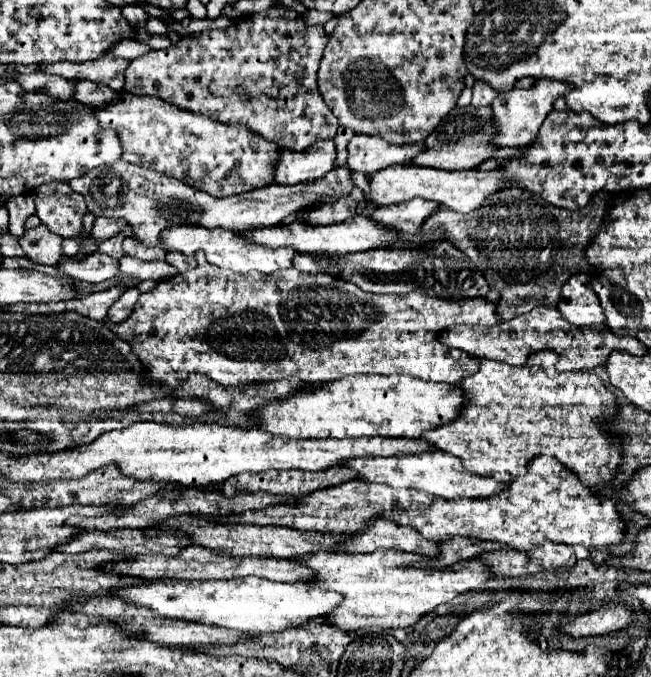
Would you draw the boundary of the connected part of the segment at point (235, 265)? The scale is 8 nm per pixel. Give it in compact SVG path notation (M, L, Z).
M171 226L161 230L159 234L159 246L169 252L169 250L177 250L185 256L195 256L197 250L205 252L205 258L209 264L219 266L219 268L227 268L239 274L257 270L263 274L271 274L273 270L281 270L281 268L289 268L295 250L293 248L267 248L267 246L257 246L257 244L249 244L245 240L241 240L237 234L229 232L229 230L209 230L203 226Z

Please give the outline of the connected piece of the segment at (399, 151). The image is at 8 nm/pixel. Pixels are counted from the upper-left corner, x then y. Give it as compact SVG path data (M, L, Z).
M355 134L347 146L349 150L349 168L371 174L373 170L381 170L381 166L393 166L393 164L409 164L419 152L423 142L409 144L409 146L397 146L389 144L383 138L369 136L369 134Z

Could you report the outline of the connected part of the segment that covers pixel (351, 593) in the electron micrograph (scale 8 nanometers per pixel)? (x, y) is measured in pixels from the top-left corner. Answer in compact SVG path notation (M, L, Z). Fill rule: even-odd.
M375 550L371 554L315 552L289 560L313 570L313 578L305 582L307 586L317 586L323 590L335 590L343 594L343 600L333 610L333 614L325 616L325 624L345 632L371 626L379 628L413 626L423 614L433 612L439 604L453 600L461 592L477 588L487 578L491 578L489 572L485 570L485 564L477 560L471 560L469 564L465 564L463 560L447 568L433 568L427 564L427 556L405 554L399 550Z

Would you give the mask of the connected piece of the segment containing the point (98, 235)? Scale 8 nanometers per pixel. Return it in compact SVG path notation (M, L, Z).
M97 218L95 224L93 224L93 230L91 230L91 236L93 236L93 242L103 242L111 236L117 236L121 232L121 228L127 226L125 220L107 220L107 218Z

